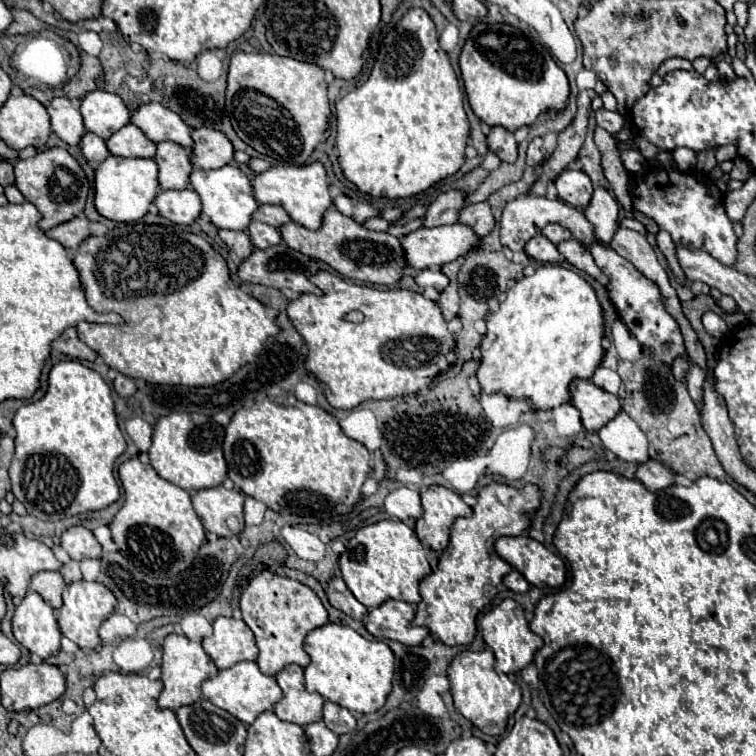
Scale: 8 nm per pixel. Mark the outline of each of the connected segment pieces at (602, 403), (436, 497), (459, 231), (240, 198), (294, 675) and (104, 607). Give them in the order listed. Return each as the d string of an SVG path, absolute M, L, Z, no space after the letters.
M591 380L571 382L571 402L581 412L583 426L589 432L603 428L621 410L621 400L595 386Z
M429 486L421 490L423 516L417 520L415 532L423 546L443 552L449 544L451 524L459 516L471 516L471 508L461 500L461 496L445 486Z
M451 224L437 228L419 228L401 238L407 264L411 270L425 270L453 262L475 248L481 248L481 238L467 224Z
M227 164L227 166L219 168L219 170L195 168L193 174L191 174L191 186L201 196L203 214L207 214L217 228L247 230L255 210L259 208L259 202L253 196L253 186L251 186L249 176L241 168L231 166L231 164Z
M297 664L285 666L277 676L277 684L283 690L283 698L275 704L275 714L285 720L299 726L307 726L311 722L321 720L323 702L325 698L317 692L305 690L305 678L303 668Z
M71 582L63 592L63 606L59 610L59 628L61 632L73 640L79 648L97 648L101 644L99 638L99 626L101 622L115 610L115 596L111 596L111 590L105 584L99 582Z

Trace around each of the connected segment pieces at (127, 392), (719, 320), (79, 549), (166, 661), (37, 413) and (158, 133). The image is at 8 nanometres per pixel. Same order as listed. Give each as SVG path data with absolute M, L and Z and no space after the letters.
M117 374L115 380L113 380L113 384L115 384L117 394L123 396L123 398L127 398L127 396L131 396L135 392L135 380L129 378L129 376L125 376L125 374Z
M713 312L703 314L703 326L705 326L707 334L711 334L713 338L723 338L727 334L727 324L725 324L723 316L713 314Z
M73 526L63 532L61 536L61 548L73 558L73 560L85 560L85 558L101 558L101 544L95 540L93 532L85 526Z
M169 634L163 642L163 692L159 698L159 706L161 708L169 708L169 710L177 710L181 706L187 704L195 704L201 698L201 682L215 678L217 676L217 666L213 664L213 660L205 654L203 646L197 642L191 642L187 636L183 634Z
M63 360L49 372L47 394L33 404L25 404L13 418L17 430L15 454L9 468L13 494L39 520L61 520L67 516L101 510L119 500L119 484L113 474L115 460L125 452L127 442L119 430L111 388L95 370L77 360Z
M157 102L139 106L131 114L131 122L139 126L145 132L145 136L153 142L173 140L185 148L193 146L191 128L183 122L183 118Z

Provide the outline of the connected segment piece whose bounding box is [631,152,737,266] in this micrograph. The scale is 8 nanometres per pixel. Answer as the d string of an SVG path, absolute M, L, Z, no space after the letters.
M669 152L659 154L659 166L655 172L635 176L635 190L631 200L639 212L653 218L661 230L669 232L675 244L691 244L693 248L709 252L727 266L737 262L737 236L733 232L731 220L725 214L723 202L715 196L709 196L707 184L701 176L695 172L681 174L675 170Z

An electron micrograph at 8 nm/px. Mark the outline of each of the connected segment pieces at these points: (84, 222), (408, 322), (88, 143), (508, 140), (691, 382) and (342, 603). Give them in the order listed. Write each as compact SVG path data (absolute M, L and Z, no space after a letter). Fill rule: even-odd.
M79 214L79 216L75 216L73 220L63 222L63 224L59 224L57 228L51 228L51 230L47 232L47 236L59 240L59 242L61 242L65 248L69 248L69 250L77 250L77 246L79 246L85 238L91 236L89 226L91 226L91 222L87 220L87 216L85 216L85 214Z
M329 272L313 274L311 282L319 286L323 294L299 296L289 304L287 314L309 348L305 368L311 376L325 384L327 400L333 408L351 410L367 400L391 400L405 394L419 394L437 374L451 368L449 354L455 348L455 338L449 334L441 308L433 300L427 300L423 294L413 290L377 290L371 286L361 286ZM351 310L361 310L365 320L361 324L347 322L343 316Z
M87 132L81 140L81 148L83 148L83 154L89 162L103 162L107 156L109 156L109 150L107 150L107 144L103 138L99 138L97 134L93 132Z
M493 126L487 136L489 148L503 160L503 162L515 162L517 160L517 142L509 130L503 126Z
M691 363L687 372L687 390L699 408L703 404L703 382L705 382L705 373L699 366Z
M331 578L329 580L327 598L329 598L333 608L345 612L347 616L351 616L355 620L363 620L363 616L367 614L367 608L351 594L351 590L345 586L345 582L341 578Z

